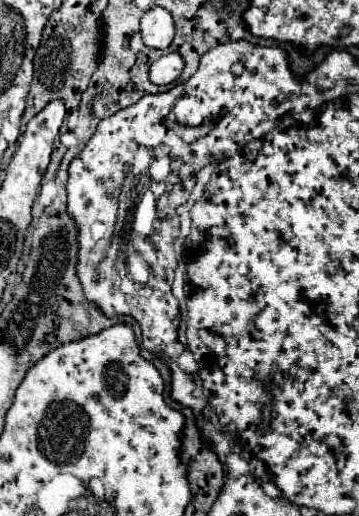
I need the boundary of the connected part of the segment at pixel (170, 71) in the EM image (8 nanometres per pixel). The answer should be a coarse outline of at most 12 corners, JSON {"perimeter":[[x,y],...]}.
{"perimeter":[[169,52],[151,64],[149,80],[157,86],[175,82],[183,58]]}

